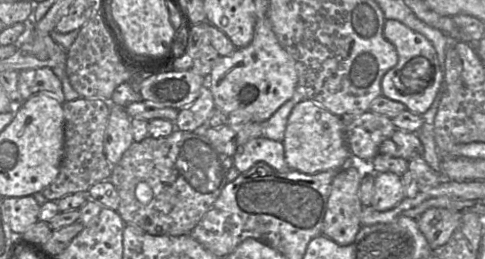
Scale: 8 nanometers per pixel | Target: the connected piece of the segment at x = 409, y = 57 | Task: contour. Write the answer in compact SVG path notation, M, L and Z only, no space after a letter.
M386 20L383 35L396 48L398 61L382 78L382 96L404 104L408 111L423 115L433 105L443 81L437 52L425 36L397 20Z

